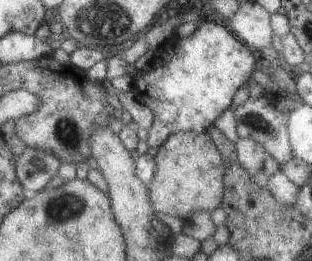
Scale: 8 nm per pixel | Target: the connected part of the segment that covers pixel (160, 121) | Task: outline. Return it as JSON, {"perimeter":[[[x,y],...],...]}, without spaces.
{"perimeter":[[[201,21],[197,30],[185,39],[172,35],[155,49],[152,69],[141,72],[142,77],[136,83],[140,93],[136,99],[153,113],[149,145],[160,147],[173,133],[206,132],[222,112],[230,110],[234,93],[248,83],[258,66],[258,54],[218,23]]]}

